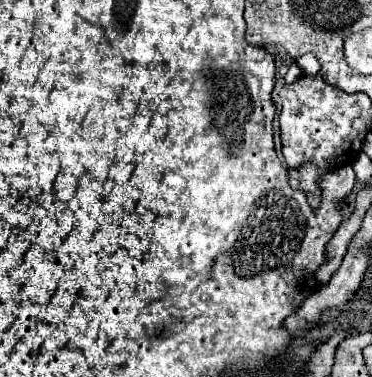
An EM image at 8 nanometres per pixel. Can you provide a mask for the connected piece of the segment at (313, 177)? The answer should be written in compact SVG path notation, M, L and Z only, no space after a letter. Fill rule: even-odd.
M305 164L301 168L291 168L289 176L291 176L291 186L305 190L309 206L313 210L317 210L321 206L321 186L319 186L321 174L319 174L319 168L313 164Z

